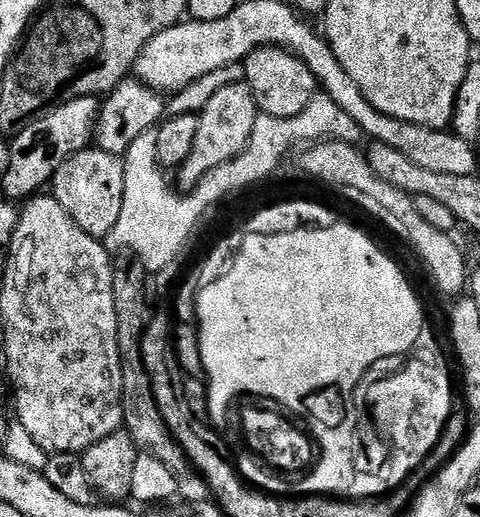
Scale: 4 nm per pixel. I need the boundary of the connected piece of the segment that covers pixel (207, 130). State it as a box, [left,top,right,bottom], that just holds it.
[177,82,261,193]

